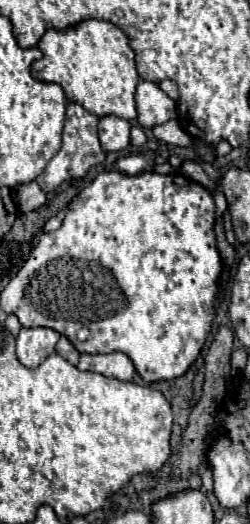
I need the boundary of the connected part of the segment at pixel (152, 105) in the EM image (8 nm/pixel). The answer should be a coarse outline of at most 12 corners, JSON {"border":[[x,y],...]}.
{"border":[[140,81],[136,111],[142,127],[178,117],[176,103],[152,81]]}

